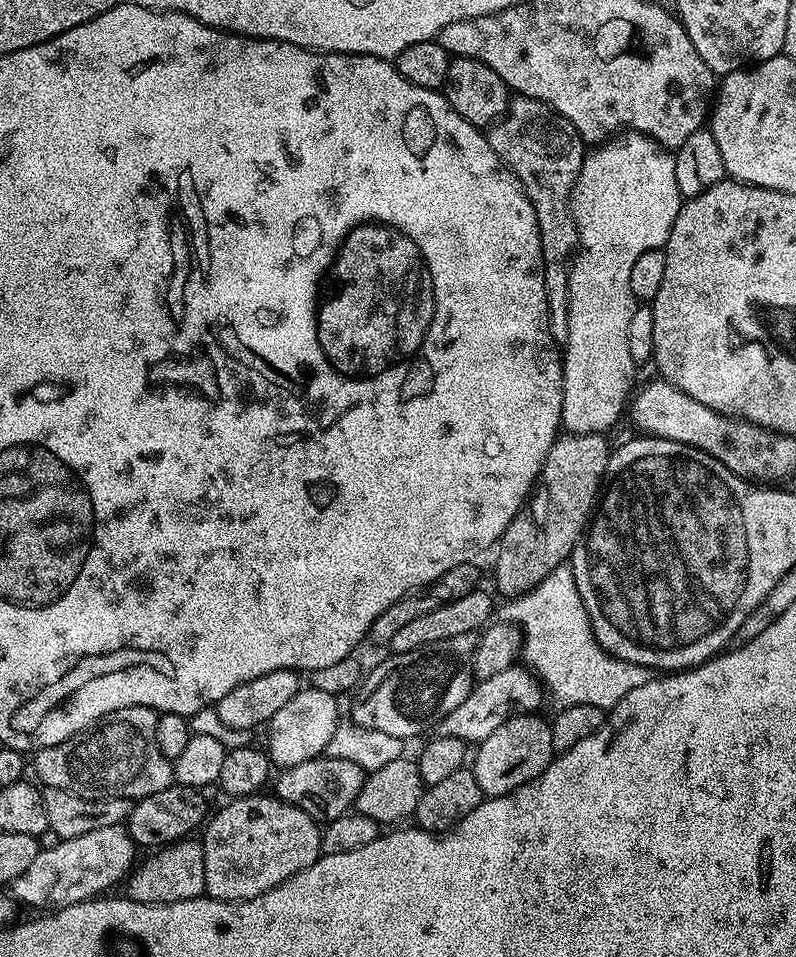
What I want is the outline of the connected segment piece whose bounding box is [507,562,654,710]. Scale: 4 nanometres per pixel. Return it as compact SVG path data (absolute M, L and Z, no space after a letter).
M571 563L559 564L542 582L538 582L529 592L509 599L507 619L520 629L522 637L522 660L529 672L540 681L541 685L557 700L557 705L569 708L575 704L582 706L598 706L610 710L630 690L638 690L638 686L646 686L646 682L654 679L653 669L620 660L610 655L594 638L594 630L590 626L590 618L586 614L586 606L582 602L582 594L578 594L578 586L574 582Z

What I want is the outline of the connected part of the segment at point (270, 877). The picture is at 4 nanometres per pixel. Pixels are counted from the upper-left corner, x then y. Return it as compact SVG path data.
M274 794L241 796L211 813L203 829L204 890L213 900L253 900L319 860L321 825Z

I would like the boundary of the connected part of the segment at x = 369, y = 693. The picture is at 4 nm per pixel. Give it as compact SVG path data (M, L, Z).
M471 632L466 634L457 634L454 638L446 638L442 642L434 642L427 644L425 648L419 648L413 652L398 652L389 655L389 660L384 660L364 681L360 684L360 689L354 692L354 699L352 702L351 721L357 724L358 727L369 728L370 730L380 730L385 734L392 734L401 738L408 738L408 736L416 736L423 728L439 725L442 718L446 718L446 714L450 714L450 710L456 709L462 702L462 698L466 698L466 694L470 694L474 677L472 674L472 651L476 648L477 637Z

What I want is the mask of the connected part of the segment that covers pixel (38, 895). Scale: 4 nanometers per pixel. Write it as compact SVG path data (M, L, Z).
M124 824L90 830L90 834L60 840L58 846L40 849L34 862L30 862L30 867L12 881L10 895L21 905L40 908L36 910L55 910L91 900L107 893L104 892L107 888L114 887L120 879L121 883L133 871L137 863L136 852L138 845L130 838Z

